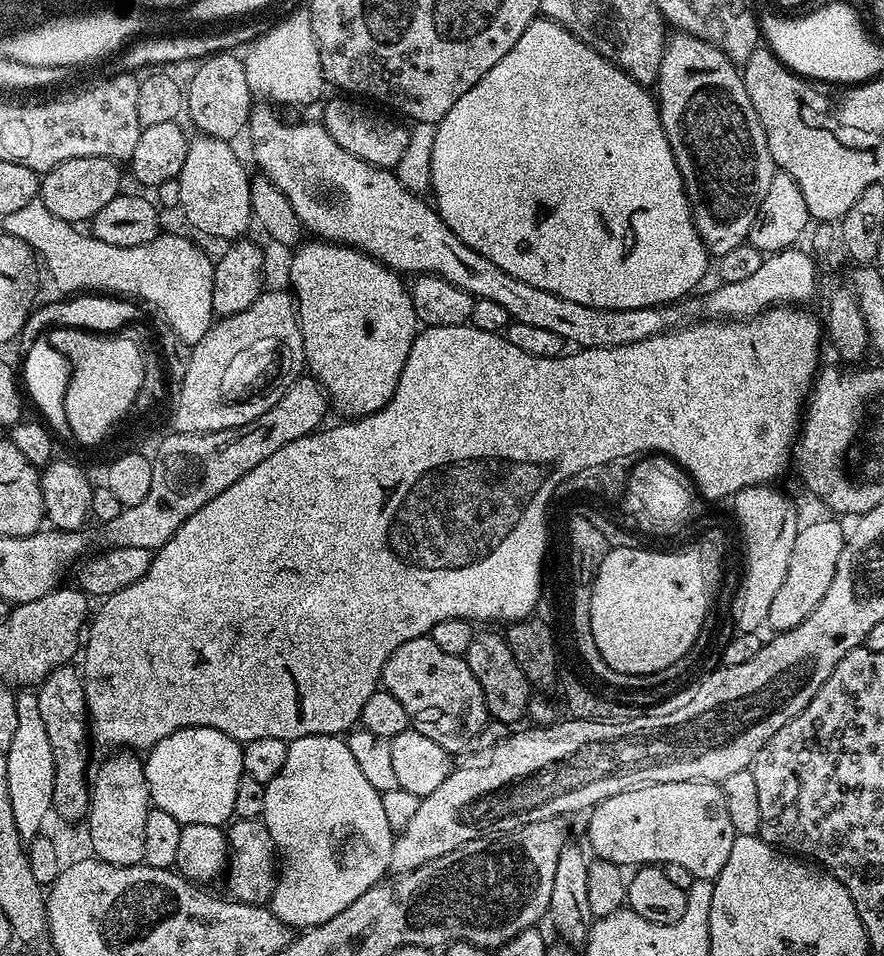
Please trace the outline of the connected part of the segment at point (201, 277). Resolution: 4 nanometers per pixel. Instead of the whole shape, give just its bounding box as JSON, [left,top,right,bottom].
[2,198,214,345]

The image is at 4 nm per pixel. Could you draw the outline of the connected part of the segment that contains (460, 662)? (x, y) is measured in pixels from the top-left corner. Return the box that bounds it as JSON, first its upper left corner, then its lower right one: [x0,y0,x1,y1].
[382,635,490,754]

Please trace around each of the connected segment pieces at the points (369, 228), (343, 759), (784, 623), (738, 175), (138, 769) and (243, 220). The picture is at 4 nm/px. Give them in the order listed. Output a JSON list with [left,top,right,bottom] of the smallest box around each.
[[247,107,686,348],[262,736,394,930],[767,520,846,633],[654,30,778,257],[86,750,152,866],[179,135,253,242]]

